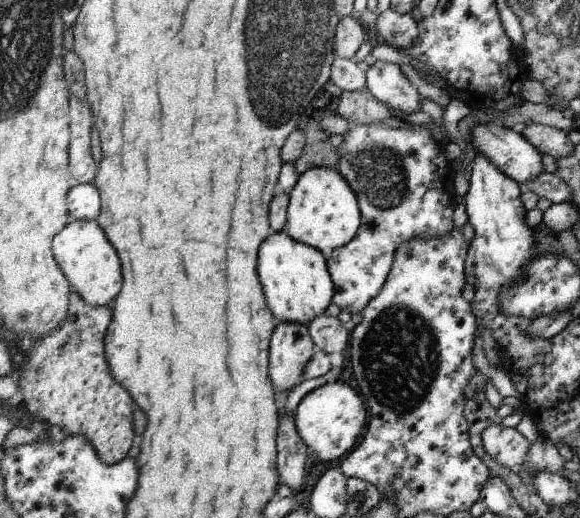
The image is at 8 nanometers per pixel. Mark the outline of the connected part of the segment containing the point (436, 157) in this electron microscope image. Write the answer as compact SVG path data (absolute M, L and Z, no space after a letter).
M408 123L408 127L395 130L376 124L358 124L352 127L344 136L344 145L338 148L340 159L335 167L356 194L361 211L361 224L356 237L339 247L328 258L328 267L335 284L334 302L341 311L351 314L366 309L368 302L386 285L400 245L414 238L443 237L449 234L454 225L452 201L457 197L454 193L455 173L452 161L446 159L444 142L436 143L430 131L422 126Z

